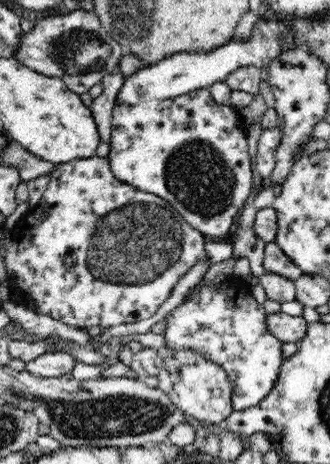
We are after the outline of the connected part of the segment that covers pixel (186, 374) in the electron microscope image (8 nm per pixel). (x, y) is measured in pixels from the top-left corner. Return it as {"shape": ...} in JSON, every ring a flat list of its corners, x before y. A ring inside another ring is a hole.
{"shape":[[172,350,162,360,161,372,158,375,160,389,178,410,192,416,199,423,224,424,224,421,235,412,232,395,233,384,225,370,211,362,196,350]]}

